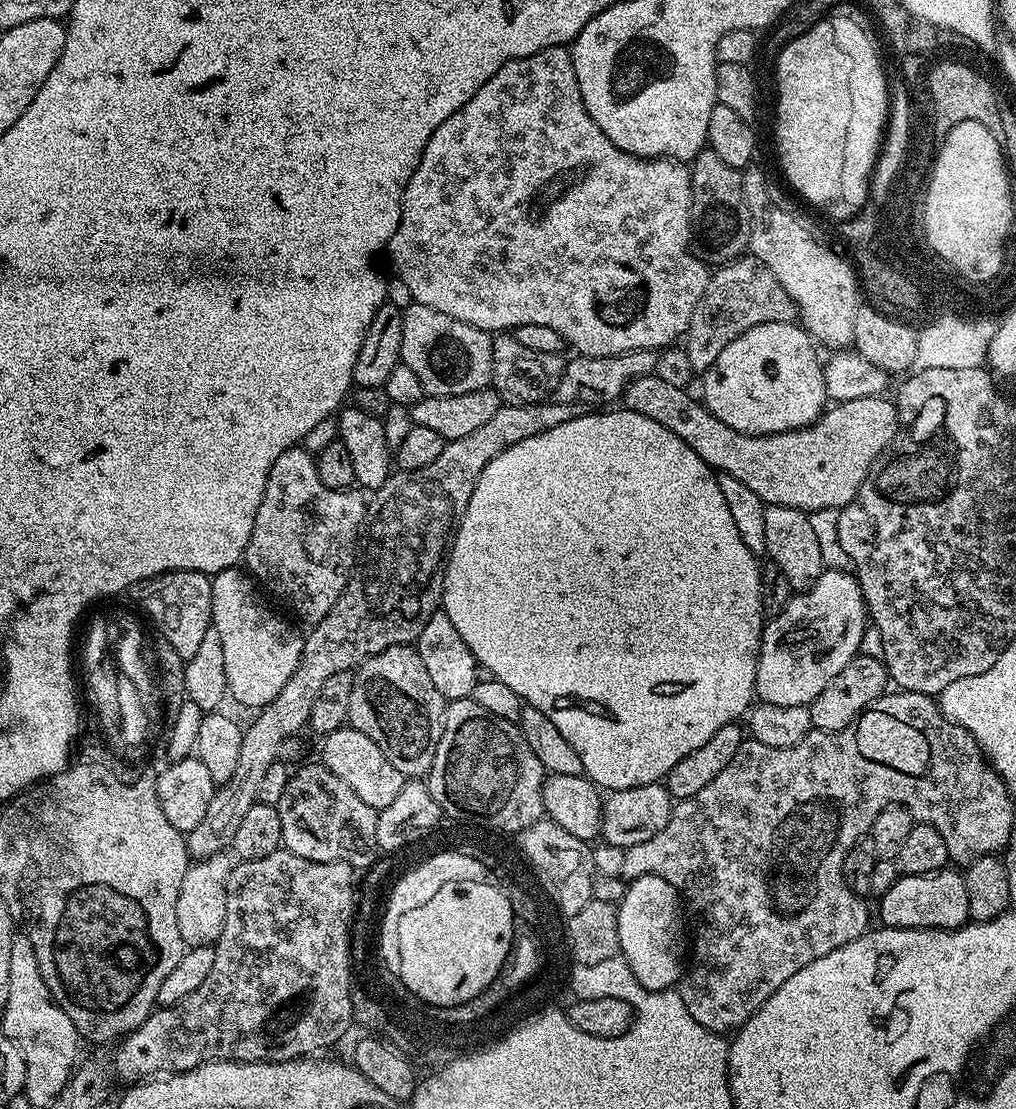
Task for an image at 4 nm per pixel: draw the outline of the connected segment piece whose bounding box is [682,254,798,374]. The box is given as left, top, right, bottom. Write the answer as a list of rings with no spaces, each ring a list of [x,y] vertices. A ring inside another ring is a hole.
[[[745,254],[739,260],[727,266],[720,266],[711,273],[706,290],[694,306],[694,314],[688,323],[688,330],[682,337],[682,346],[690,358],[693,373],[707,372],[713,362],[745,332],[759,324],[782,322],[791,324],[797,319],[796,303],[786,294],[782,282],[770,274],[770,270],[751,254]]]

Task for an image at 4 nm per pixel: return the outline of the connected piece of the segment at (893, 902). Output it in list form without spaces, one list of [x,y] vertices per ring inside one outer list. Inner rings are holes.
[[[956,870],[907,876],[894,882],[886,894],[878,897],[879,923],[885,928],[963,928],[970,920],[966,884],[959,871],[952,871]]]

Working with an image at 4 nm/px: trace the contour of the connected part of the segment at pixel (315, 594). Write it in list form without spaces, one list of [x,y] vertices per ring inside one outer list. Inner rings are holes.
[[[303,446],[286,450],[282,454],[282,458],[278,458],[278,462],[274,462],[270,466],[266,490],[262,494],[262,502],[258,506],[258,514],[254,514],[254,530],[250,534],[248,544],[244,548],[242,564],[261,585],[264,583],[298,619],[305,620],[308,626],[315,626],[319,620],[326,618],[326,614],[330,614],[334,602],[338,602],[342,590],[347,586],[348,580],[352,576],[352,569],[355,568],[358,563],[358,545],[361,543],[362,529],[366,524],[366,500],[364,504],[364,500],[359,494],[361,495],[361,493],[356,490],[334,490],[333,488],[326,487],[322,482],[322,478],[318,478],[315,455]]]

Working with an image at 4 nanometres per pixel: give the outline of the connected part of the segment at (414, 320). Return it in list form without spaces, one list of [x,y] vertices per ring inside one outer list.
[[[415,302],[403,309],[403,314],[400,358],[418,374],[427,395],[466,394],[491,385],[492,336],[489,333]]]

